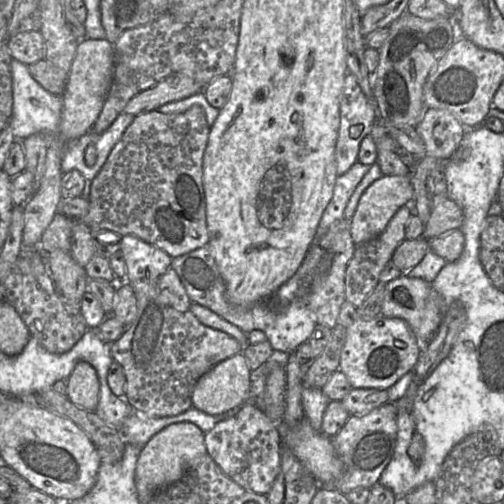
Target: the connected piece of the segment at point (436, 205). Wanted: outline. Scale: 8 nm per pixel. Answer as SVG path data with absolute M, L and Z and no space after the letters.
M433 195L430 218L424 225L423 236L431 240L455 229L463 224L461 208L446 195Z

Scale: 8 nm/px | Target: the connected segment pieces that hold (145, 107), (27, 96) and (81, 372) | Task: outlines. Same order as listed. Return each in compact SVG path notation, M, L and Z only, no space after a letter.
M175 73L153 87L138 93L129 100L123 112L138 116L152 110L157 110L166 103L188 98L200 91L204 91L204 89L188 75Z
M11 59L13 110L10 125L15 140L18 141L23 141L28 136L38 132L53 136L57 132L63 107L62 98L45 90L31 76L28 66L16 59Z
M81 361L67 381L68 399L87 411L95 411L100 399L100 381L95 368Z

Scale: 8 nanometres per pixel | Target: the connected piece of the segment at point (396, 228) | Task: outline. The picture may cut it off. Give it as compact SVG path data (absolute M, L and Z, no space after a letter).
M412 204L404 205L398 209L389 221L385 230L377 237L356 246L354 255L348 263L345 274L345 297L346 301L356 308L360 307L368 295L380 282L380 274L391 261L394 251L405 239L407 222L412 213Z

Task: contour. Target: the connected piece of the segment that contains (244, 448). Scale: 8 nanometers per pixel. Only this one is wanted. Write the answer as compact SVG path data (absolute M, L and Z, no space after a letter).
M246 402L240 411L228 420L219 422L205 434L207 454L222 472L242 488L253 493L267 495L280 472L280 435L277 426L253 402Z

